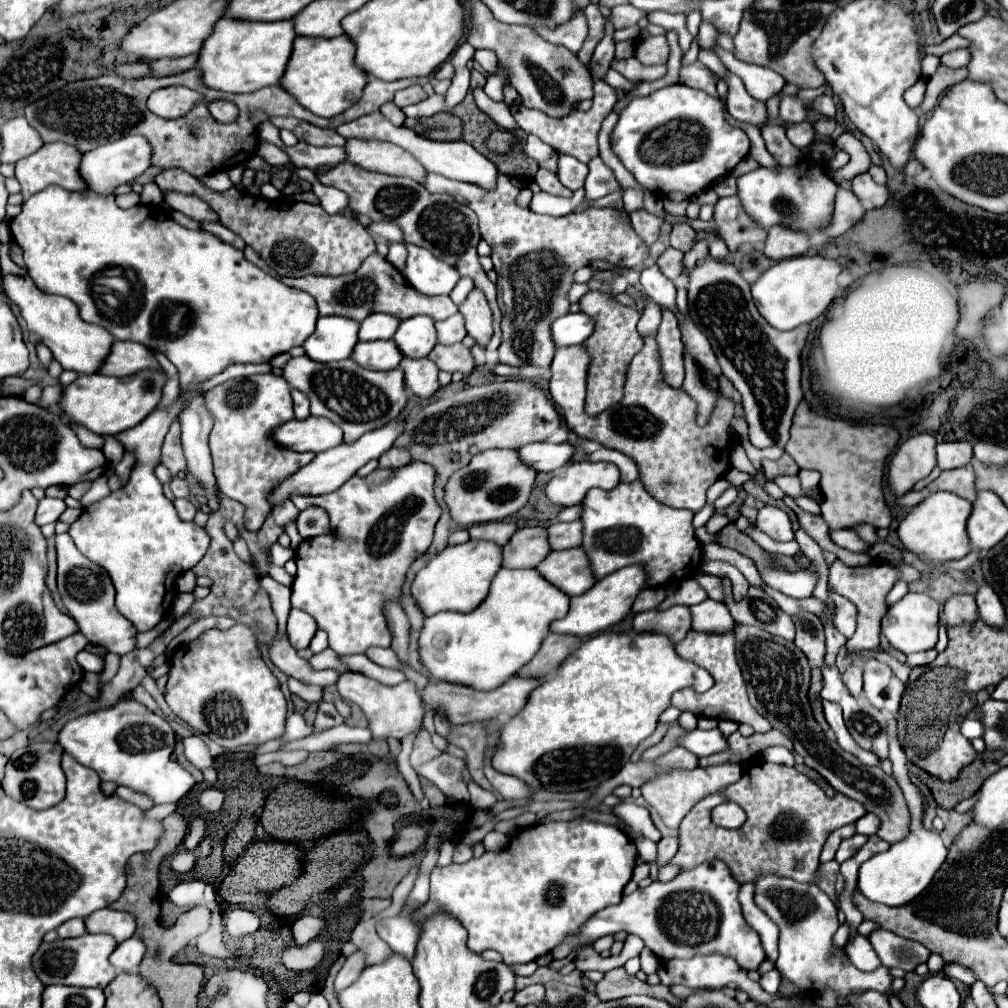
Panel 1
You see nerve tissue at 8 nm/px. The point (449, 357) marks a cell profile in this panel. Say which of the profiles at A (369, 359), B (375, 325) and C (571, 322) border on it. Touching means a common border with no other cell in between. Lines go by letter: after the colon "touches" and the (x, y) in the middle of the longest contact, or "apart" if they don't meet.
A: apart
B: apart
C: apart

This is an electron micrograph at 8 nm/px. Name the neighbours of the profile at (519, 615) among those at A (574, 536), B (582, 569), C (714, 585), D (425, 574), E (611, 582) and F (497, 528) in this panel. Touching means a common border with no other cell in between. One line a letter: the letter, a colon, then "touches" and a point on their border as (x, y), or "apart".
A: apart
B: touches (551, 583)
C: apart
D: touches (474, 608)
E: touches (560, 617)
F: apart

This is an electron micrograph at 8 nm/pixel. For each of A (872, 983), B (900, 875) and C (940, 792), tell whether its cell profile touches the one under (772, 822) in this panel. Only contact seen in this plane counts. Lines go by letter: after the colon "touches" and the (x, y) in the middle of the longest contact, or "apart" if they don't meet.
A: touches (782, 876)
B: apart
C: apart

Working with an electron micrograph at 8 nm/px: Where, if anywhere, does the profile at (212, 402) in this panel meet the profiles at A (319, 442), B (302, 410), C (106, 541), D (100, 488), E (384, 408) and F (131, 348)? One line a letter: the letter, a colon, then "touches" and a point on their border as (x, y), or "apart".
A: touches (287, 447)
B: touches (292, 404)
C: touches (236, 377)
D: apart
E: touches (287, 381)
F: apart

